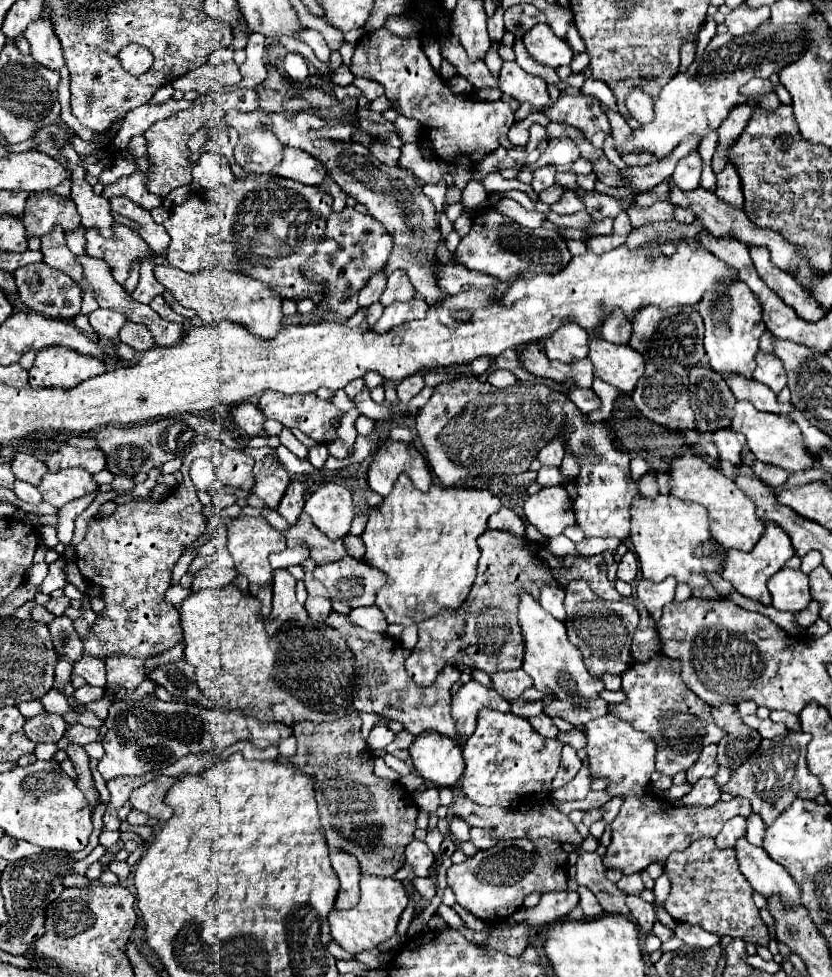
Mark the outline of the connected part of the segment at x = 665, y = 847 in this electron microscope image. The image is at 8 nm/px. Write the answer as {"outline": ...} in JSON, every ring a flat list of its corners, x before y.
{"outline":[[611,713,589,721,585,725,585,735,591,775,609,777,611,781,607,791,613,797,621,795,625,799,619,815,611,823,613,839,602,857,607,869,619,869,625,875,631,875,653,861,665,863,671,851,683,851,701,837,717,837,727,819,751,813,749,801,743,797,719,801,711,807,677,807,661,797,649,797,647,785,651,781,651,773,655,771,655,743,649,735,633,729,629,723]]}

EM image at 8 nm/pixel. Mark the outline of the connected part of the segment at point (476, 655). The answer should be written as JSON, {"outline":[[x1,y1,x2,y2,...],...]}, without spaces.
{"outline":[[487,529,479,539,481,559,473,589,457,611,443,611,419,625,419,641,407,657,409,677,425,687,433,685,445,665,467,665,493,675,497,671,519,669,523,663,523,639,517,625,517,589,535,595,543,585,565,587,573,579,585,579,589,587,607,601,623,601,607,579,607,565,601,555,593,557,555,557,541,543,515,539,497,529]]}

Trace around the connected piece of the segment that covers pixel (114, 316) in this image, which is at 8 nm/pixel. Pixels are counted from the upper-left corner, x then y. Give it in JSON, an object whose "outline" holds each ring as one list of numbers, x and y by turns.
{"outline":[[97,309,97,311,89,313,87,317,89,317,89,323,95,329,95,333,105,339,115,339,117,331,127,321,125,315,121,315,117,311,109,311,109,309]]}

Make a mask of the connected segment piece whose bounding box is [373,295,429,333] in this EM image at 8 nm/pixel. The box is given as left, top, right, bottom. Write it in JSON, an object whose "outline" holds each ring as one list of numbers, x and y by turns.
{"outline":[[415,295,409,301,391,303,389,307,385,307,381,319,373,325,373,331,381,333,381,331,389,331,389,329,393,329,393,327,397,327,401,323,423,319,425,313,427,313,427,309,429,309,429,305,421,299,421,295]]}

